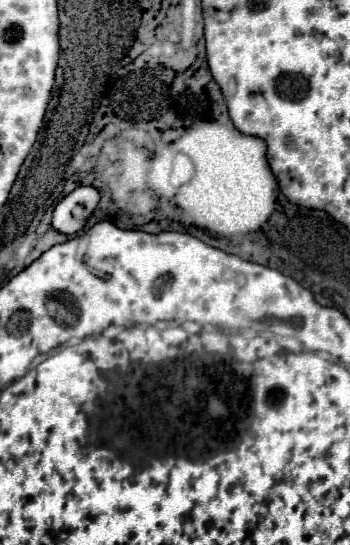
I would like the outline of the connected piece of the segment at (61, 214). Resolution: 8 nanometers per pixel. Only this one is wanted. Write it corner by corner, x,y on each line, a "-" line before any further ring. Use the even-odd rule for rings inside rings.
79,186
65,196
53,212
53,228
63,234
75,234
85,228
87,218
99,204
99,192
93,186

